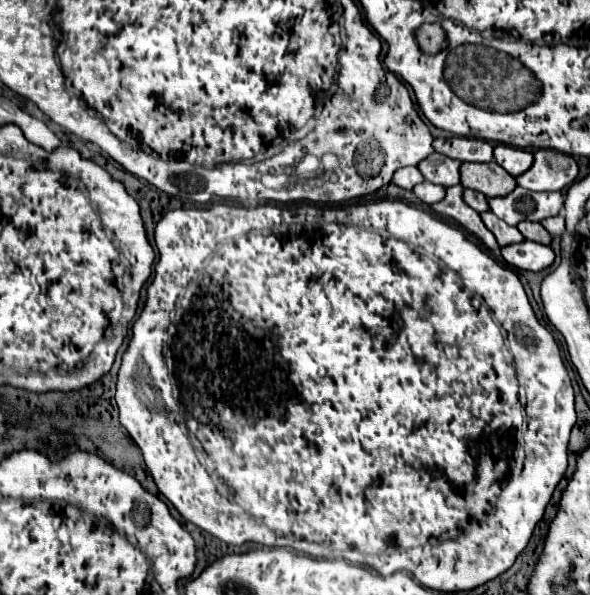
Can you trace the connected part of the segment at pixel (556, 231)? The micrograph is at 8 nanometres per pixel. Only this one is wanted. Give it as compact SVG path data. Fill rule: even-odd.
M556 215L556 217L548 217L542 221L542 225L552 233L552 235L562 235L566 231L566 223L564 223L564 217L562 215Z

